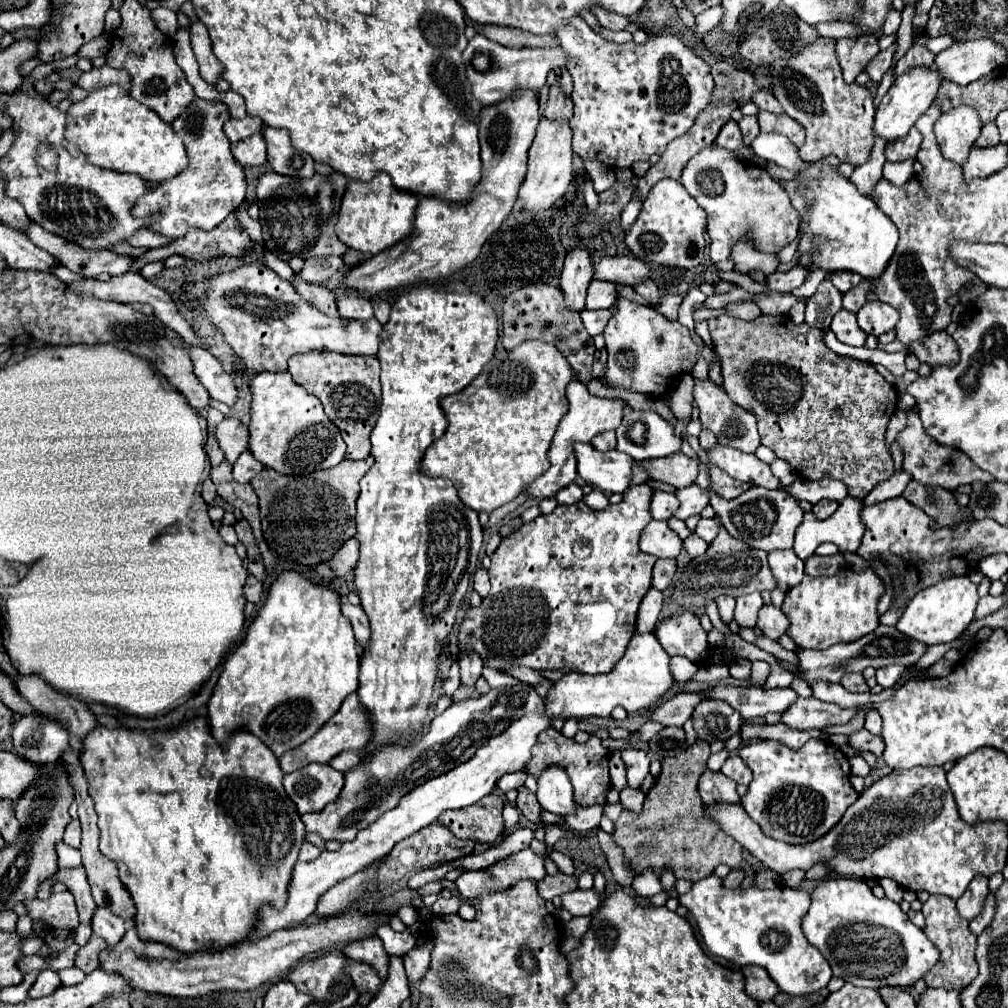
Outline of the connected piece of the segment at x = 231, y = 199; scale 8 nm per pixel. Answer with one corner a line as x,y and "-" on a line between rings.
193,98
189,108
173,122
173,130
183,138
189,156
189,168
141,196
137,206
131,210
133,216
143,218
159,212
161,218
151,224
151,230
177,240
191,228
215,228
241,206
247,182
241,164
235,164
237,160
233,160
231,142
223,132
225,120
229,120
229,108
223,102

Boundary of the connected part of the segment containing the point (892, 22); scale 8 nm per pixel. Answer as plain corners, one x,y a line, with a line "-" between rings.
891,10
889,12
889,16
887,16
887,20
885,20
885,26
883,26
883,34
885,36
889,36
889,34
895,34
897,32
897,28
899,28
899,24
901,24
901,12
897,12
897,10

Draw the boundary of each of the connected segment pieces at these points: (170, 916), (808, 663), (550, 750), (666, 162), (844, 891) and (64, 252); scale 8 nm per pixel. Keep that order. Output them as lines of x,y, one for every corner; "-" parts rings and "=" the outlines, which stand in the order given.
193,718
183,722
177,728
169,730
107,730
103,726
97,726
93,732
89,732
83,740
83,754
81,764
89,780
89,794
95,802
95,812
99,816
99,852
117,864
119,880
131,894
131,900
135,904
135,926
141,940
159,942
165,944
177,952
191,954
201,950
223,950
227,946
239,944
251,936
255,930
259,908
269,904
273,908
283,908
287,902
287,888
293,874
293,864
297,862
301,844
305,842
305,826
297,814
297,808
293,800
287,796
283,788
283,770
279,768
277,756
253,734
249,732
235,732
229,738
229,746
223,750
211,736
209,724
205,718
=
877,626
875,632
871,632
869,636
863,636
861,640
849,642
849,644
837,644
833,648
827,650
797,650
797,670
801,674
801,678
807,684
825,680
825,682
841,682
845,672
863,672
867,666
873,668
881,668
881,666
889,666
889,664
901,664
905,668
913,666
923,654
925,654
927,646
917,642
917,640
909,640
909,636
901,634
895,626
=
547,728
547,732
537,736
537,744
533,746
531,760
529,760
525,770
531,776
537,778
549,766
565,768
571,784
575,786
575,802
579,806
605,804
605,792
611,786
611,782
609,782
609,768
607,768
607,756
609,756
609,752
601,746
601,740
597,736
591,736
585,744
577,744
573,738
563,736
555,728
=
725,60
713,64
713,66
711,66
711,74
713,74
713,78
715,78
715,90
713,90
713,98
711,98
709,108
705,108
705,110
697,116
693,128
691,128
685,136
673,140
673,142
667,146
667,150
665,150
665,154
661,156
661,160
659,160
657,164
653,164
653,166
649,168
649,172
647,172
643,178
637,180
637,188
639,188
639,192
641,192
643,198
649,194
649,190
651,190
661,178
679,180
679,176
681,176
685,164
689,162
689,158
693,158
697,152
701,152
701,148
707,148
707,146
711,146
711,144
715,142
719,130
729,122
731,112
737,108
737,104
739,104
739,106
747,104
747,102
751,100
753,92
761,90
761,86
755,84
755,78
753,78
749,72
737,70
735,64
729,64
729,62
725,62
=
829,878
811,894
811,906
803,922
805,938
819,948
833,976
861,988
913,986
939,960
939,950
907,914
889,898
875,898
871,888
853,878
=
31,222
25,236
37,244
41,250
55,256
63,266
67,266
75,274
83,274
85,278
95,278
101,272
107,272
111,276
127,274
133,256
121,256
111,250
85,250
75,244
69,244
61,240
61,236
53,236
51,232
45,232
37,222

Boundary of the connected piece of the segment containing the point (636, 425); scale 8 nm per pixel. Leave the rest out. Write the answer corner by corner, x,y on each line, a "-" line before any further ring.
629,410
617,428
617,450
635,460
663,458
681,448
681,438
675,436
673,426
657,412

